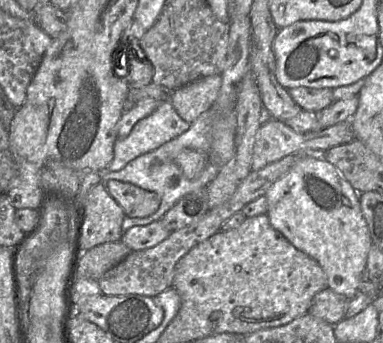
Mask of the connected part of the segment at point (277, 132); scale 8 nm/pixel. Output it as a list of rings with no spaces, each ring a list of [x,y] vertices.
[[[270,119],[260,125],[253,148],[251,171],[257,171],[266,165],[276,162],[290,154],[301,154],[303,156],[323,156],[323,153],[332,147],[350,143],[355,140],[351,120],[335,124],[331,127],[309,133],[297,133],[285,123]]]

